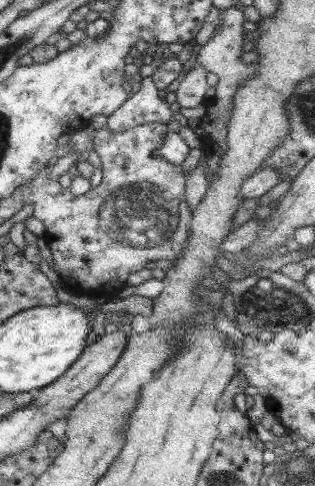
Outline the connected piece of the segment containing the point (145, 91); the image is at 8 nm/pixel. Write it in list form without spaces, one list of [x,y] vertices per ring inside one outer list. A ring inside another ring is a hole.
[[[152,77],[141,79],[141,89],[122,104],[117,112],[108,116],[108,130],[125,133],[142,125],[170,124],[174,119],[172,112],[158,95],[158,90]]]

